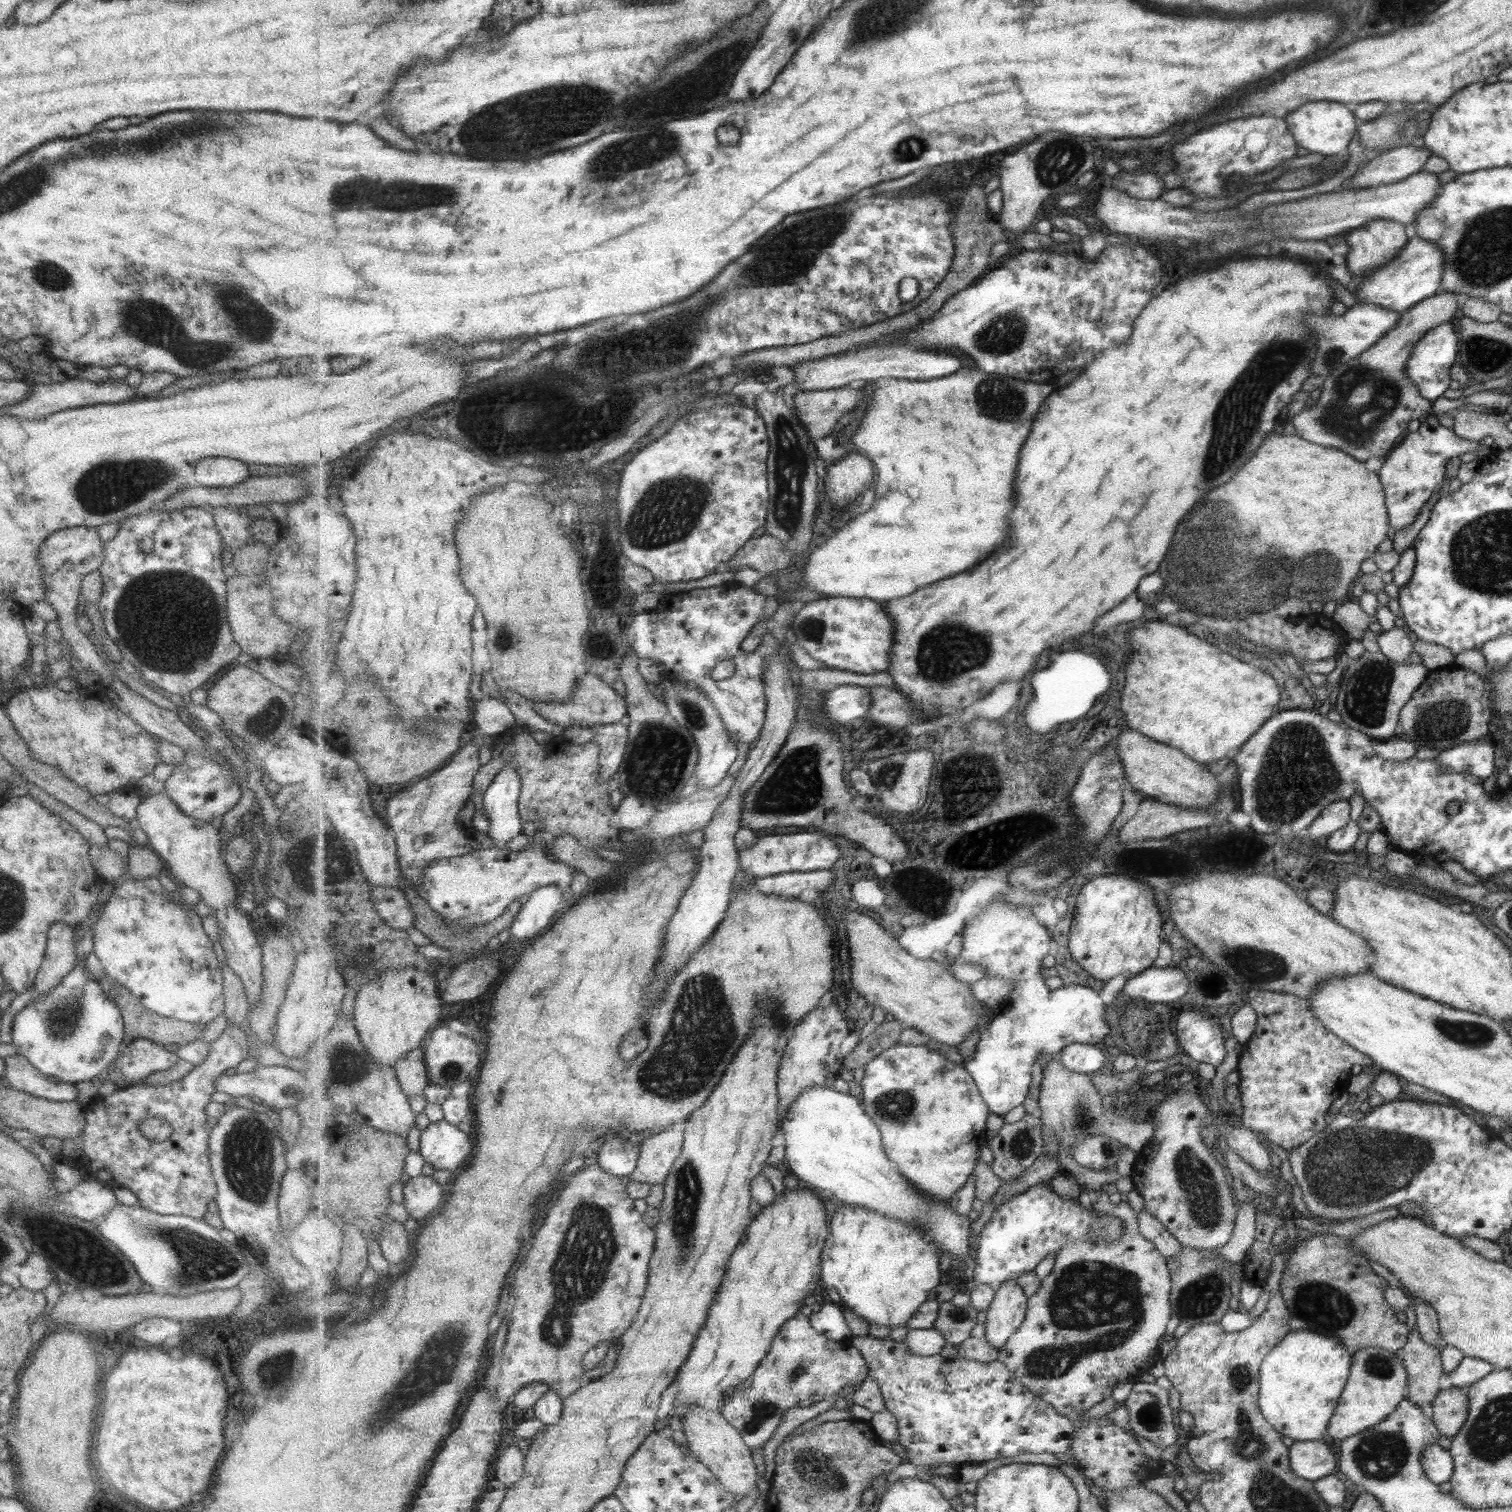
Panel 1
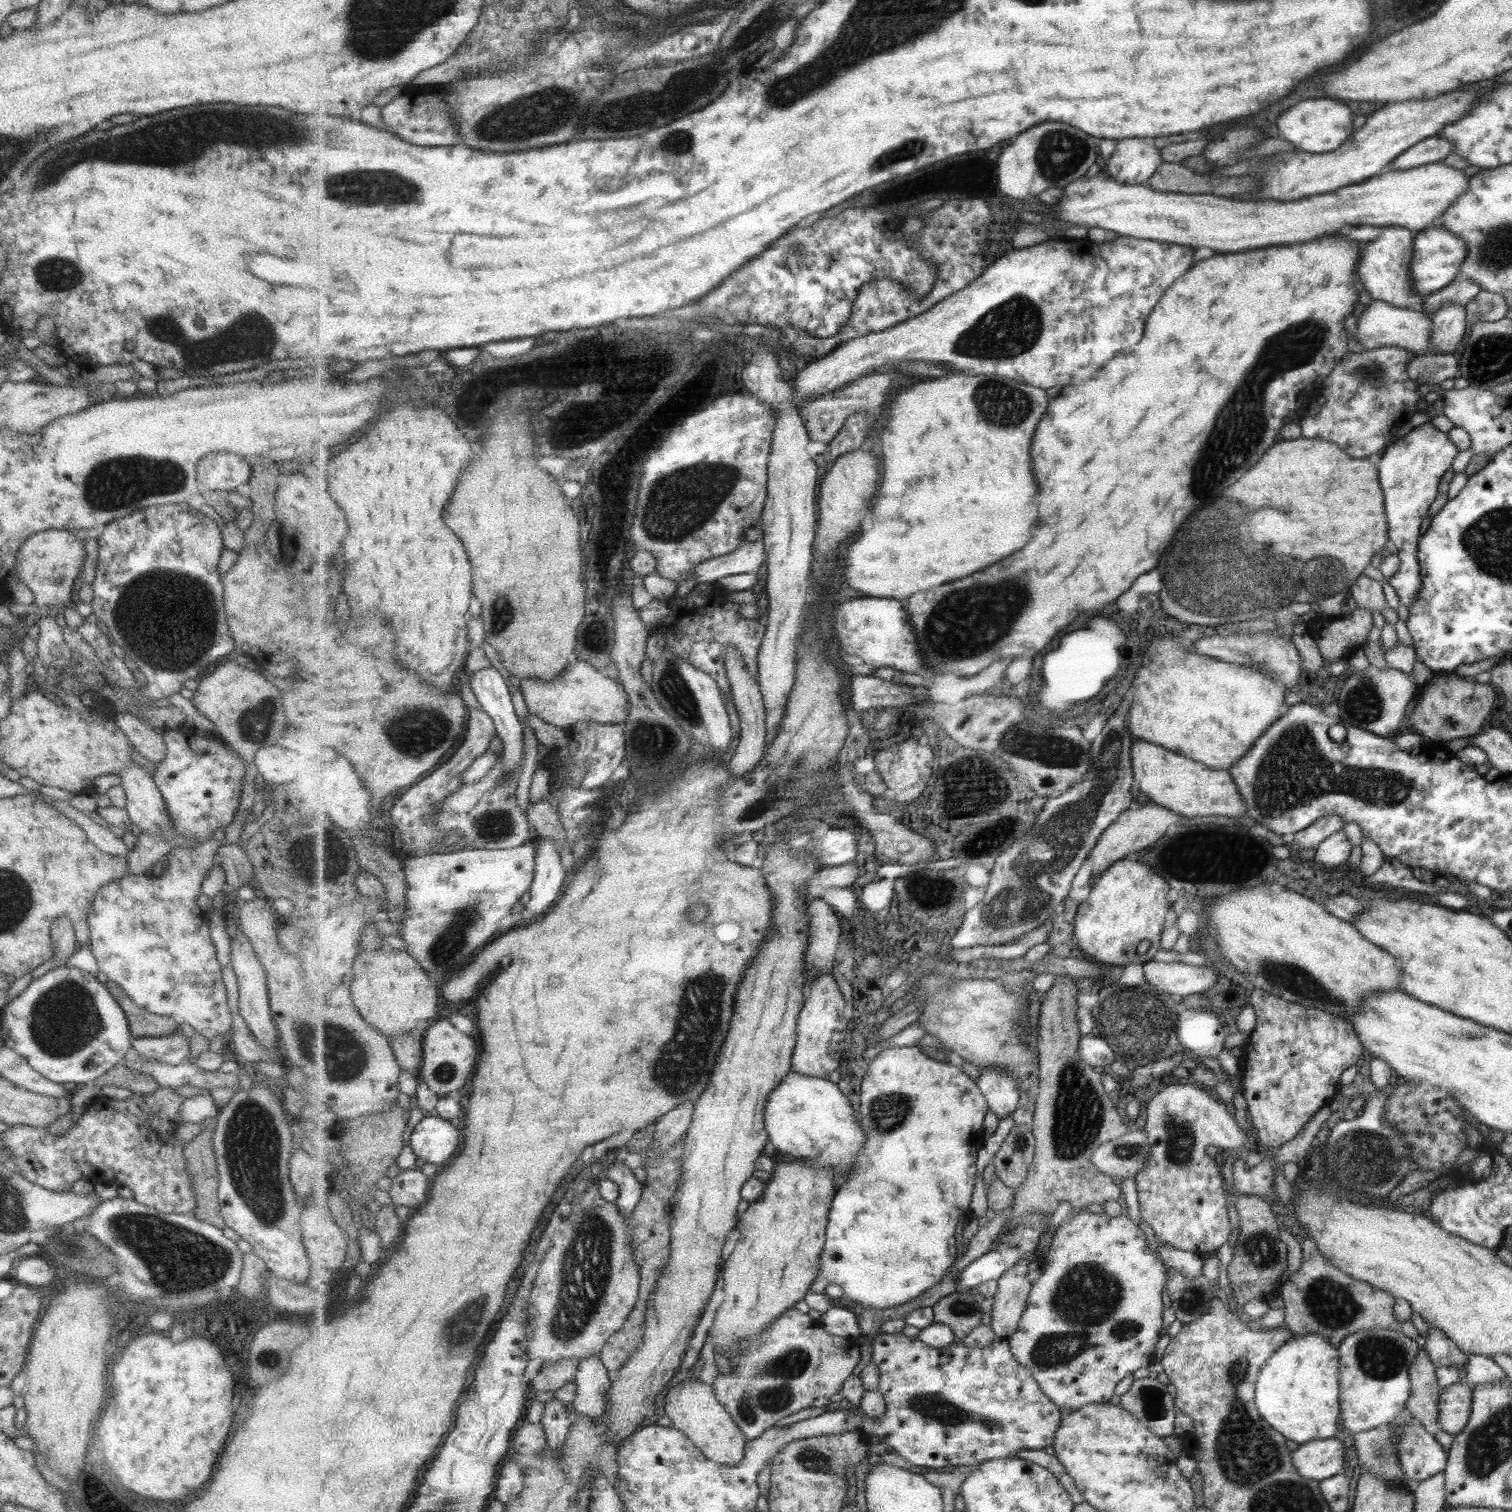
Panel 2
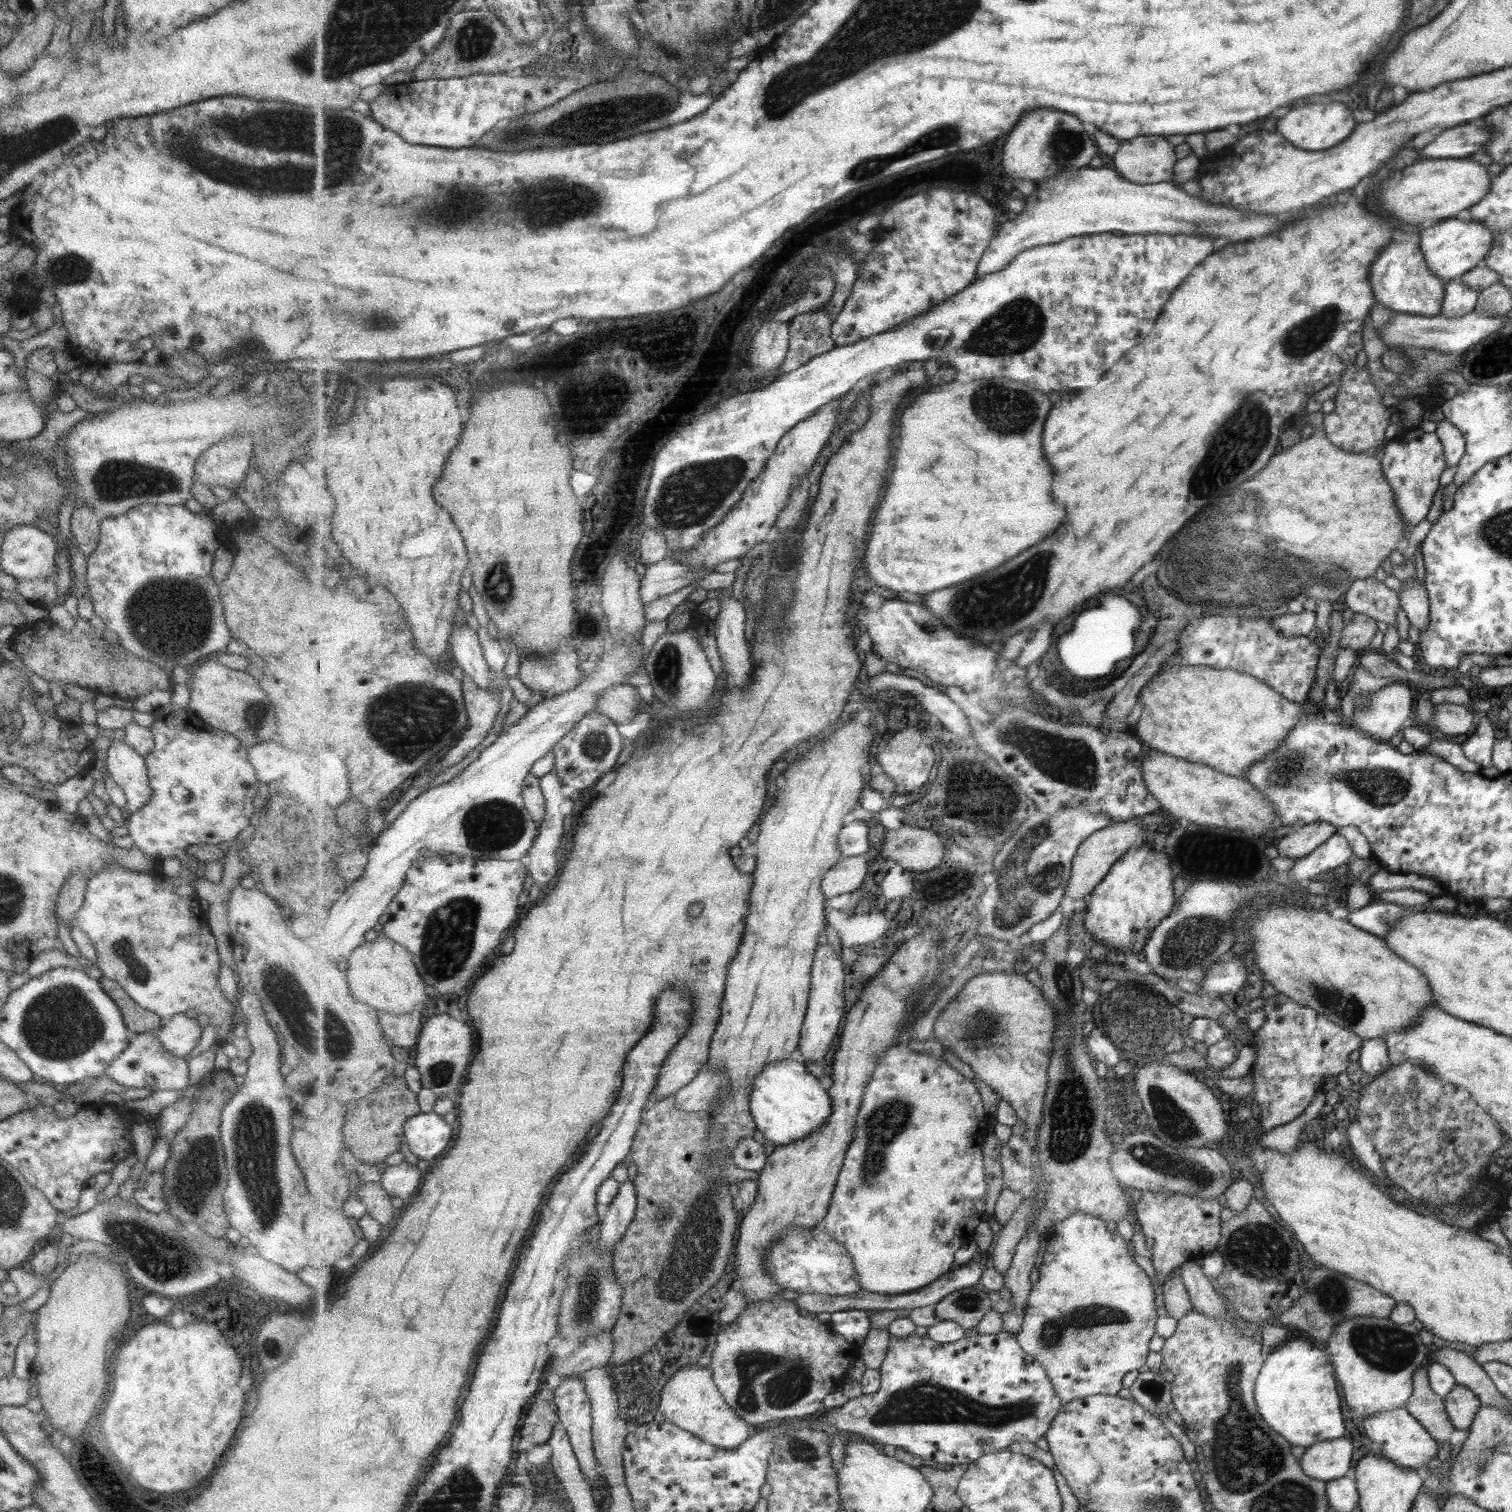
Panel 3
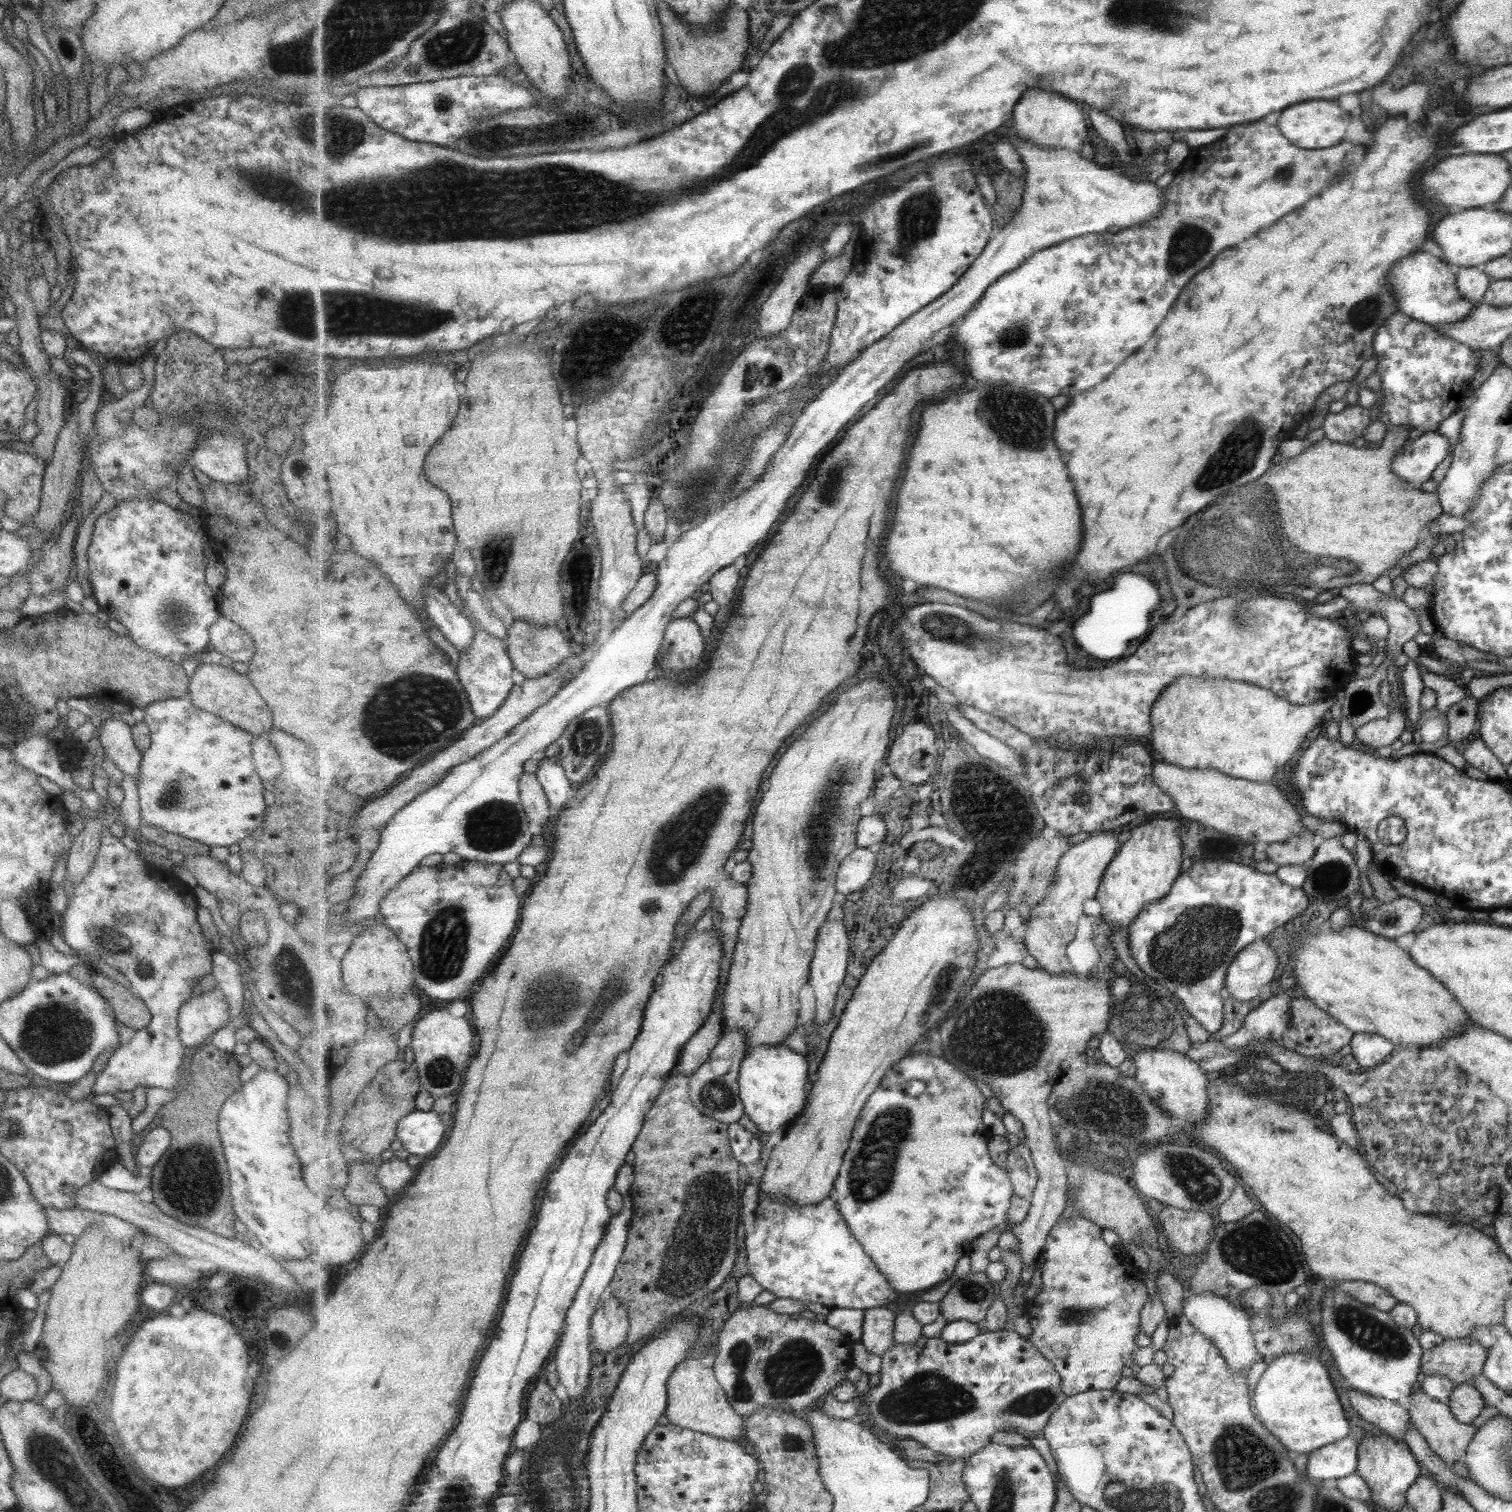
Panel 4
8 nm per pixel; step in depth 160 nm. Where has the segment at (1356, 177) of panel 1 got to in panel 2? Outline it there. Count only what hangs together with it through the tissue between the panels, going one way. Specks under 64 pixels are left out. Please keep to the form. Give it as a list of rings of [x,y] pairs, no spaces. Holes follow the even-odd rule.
[[[1434,135],[1407,148],[1392,160],[1386,170],[1409,170],[1419,165],[1439,163],[1450,153],[1451,144],[1445,138]]]

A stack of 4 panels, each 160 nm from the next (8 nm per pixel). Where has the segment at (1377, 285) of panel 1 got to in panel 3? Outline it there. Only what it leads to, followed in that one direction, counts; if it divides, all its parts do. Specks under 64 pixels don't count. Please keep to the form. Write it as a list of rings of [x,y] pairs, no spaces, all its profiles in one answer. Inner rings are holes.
[[[1456,217],[1439,220],[1431,228],[1421,230],[1418,236],[1418,247],[1422,251],[1426,265],[1435,276],[1446,282],[1449,279],[1461,278],[1467,271],[1479,266],[1490,253],[1494,243],[1494,235],[1484,224],[1458,220]]]

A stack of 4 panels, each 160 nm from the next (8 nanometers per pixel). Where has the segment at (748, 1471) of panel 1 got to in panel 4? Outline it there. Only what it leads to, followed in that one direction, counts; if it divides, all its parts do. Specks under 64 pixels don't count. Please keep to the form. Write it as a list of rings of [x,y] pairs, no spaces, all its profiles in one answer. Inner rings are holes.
[[[685,1359],[671,1375],[668,1389],[670,1397],[666,1416],[671,1424],[728,1441],[744,1442],[746,1419],[734,1409],[710,1362]]]

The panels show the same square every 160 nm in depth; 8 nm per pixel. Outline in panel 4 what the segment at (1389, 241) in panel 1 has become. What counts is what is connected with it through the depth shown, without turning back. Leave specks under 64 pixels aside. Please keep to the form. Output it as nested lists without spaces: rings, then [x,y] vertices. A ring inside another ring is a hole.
[[[1423,251],[1414,252],[1399,260],[1391,268],[1388,285],[1397,299],[1399,313],[1432,326],[1459,322],[1467,318],[1477,305],[1467,299],[1463,300],[1462,295],[1458,293],[1456,275],[1449,266]]]

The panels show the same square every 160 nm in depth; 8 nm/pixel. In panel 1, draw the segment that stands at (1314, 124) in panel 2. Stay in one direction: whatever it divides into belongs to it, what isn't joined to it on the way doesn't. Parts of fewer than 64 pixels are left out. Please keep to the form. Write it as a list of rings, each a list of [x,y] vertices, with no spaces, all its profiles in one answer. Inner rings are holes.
[[[1307,102],[1307,106],[1299,106],[1299,110],[1293,110],[1291,114],[1287,114],[1284,120],[1298,142],[1298,147],[1304,148],[1309,153],[1323,155],[1323,157],[1344,154],[1347,142],[1351,140],[1351,136],[1355,132],[1351,112],[1345,108],[1343,103],[1339,104],[1339,102]]]

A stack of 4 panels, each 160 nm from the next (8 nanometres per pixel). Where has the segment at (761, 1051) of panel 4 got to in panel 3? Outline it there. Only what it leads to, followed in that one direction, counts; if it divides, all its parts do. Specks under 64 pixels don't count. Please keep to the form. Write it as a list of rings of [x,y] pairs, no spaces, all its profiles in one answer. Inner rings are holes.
[[[799,1056],[770,1062],[767,1070],[763,1070],[763,1074],[755,1080],[754,1086],[755,1090],[751,1093],[751,1115],[755,1118],[759,1132],[776,1146],[789,1146],[791,1142],[809,1138],[817,1129],[826,1125],[833,1114],[834,1100],[831,1099],[830,1091],[821,1088],[817,1076],[807,1070],[806,1063]]]

